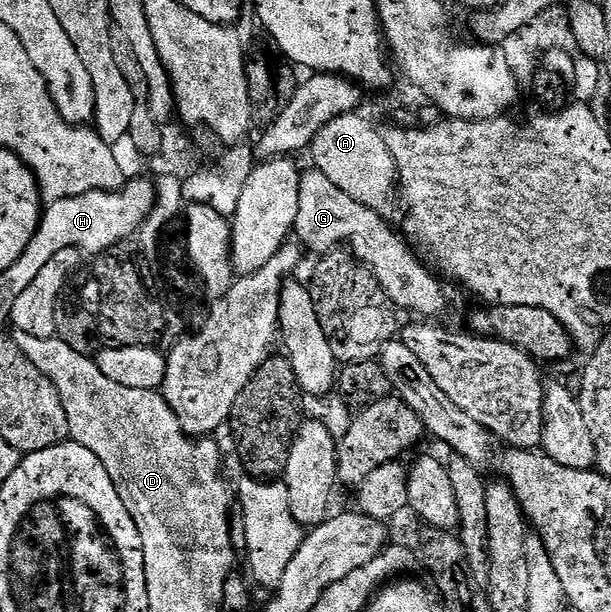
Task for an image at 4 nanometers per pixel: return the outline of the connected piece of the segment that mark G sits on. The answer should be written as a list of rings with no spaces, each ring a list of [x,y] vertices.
[[[308,168],[301,173],[295,237],[300,237],[299,241],[305,247],[308,245],[310,249],[317,250],[320,256],[329,250],[347,247],[362,265],[368,267],[378,284],[382,284],[382,292],[386,292],[401,311],[409,310],[416,314],[412,316],[423,316],[428,320],[439,319],[436,317],[448,306],[448,298],[444,295],[445,283],[416,259],[415,252],[392,231],[391,225],[393,223],[381,218],[378,212],[346,196],[346,192],[322,176],[320,170]]]

